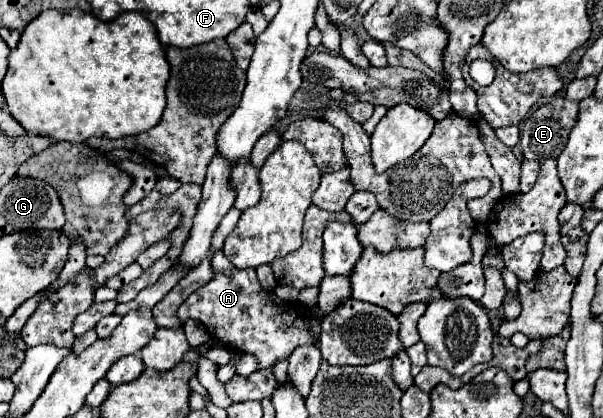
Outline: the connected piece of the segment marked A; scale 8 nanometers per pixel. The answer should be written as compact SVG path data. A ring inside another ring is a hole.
M218 250L210 258L214 276L210 282L194 290L178 308L182 322L188 318L198 320L206 326L208 334L216 340L222 340L226 348L240 348L258 358L258 368L274 366L278 360L288 358L290 352L302 344L314 344L316 340L308 334L310 312L298 302L286 302L266 292L258 278L256 270L238 270L232 268L232 262Z

